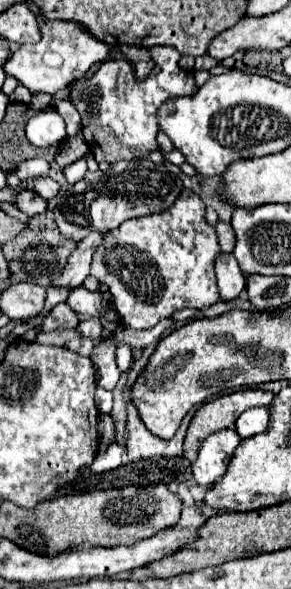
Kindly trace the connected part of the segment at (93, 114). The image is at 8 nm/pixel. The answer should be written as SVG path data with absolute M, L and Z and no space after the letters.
M152 47L150 55L156 63L156 69L142 81L136 79L128 61L108 59L100 65L94 77L84 77L72 83L70 101L84 119L82 131L98 163L144 159L148 153L156 151L156 133L160 129L156 121L158 107L168 99L188 97L198 91L194 77L178 67L180 53L174 47Z

